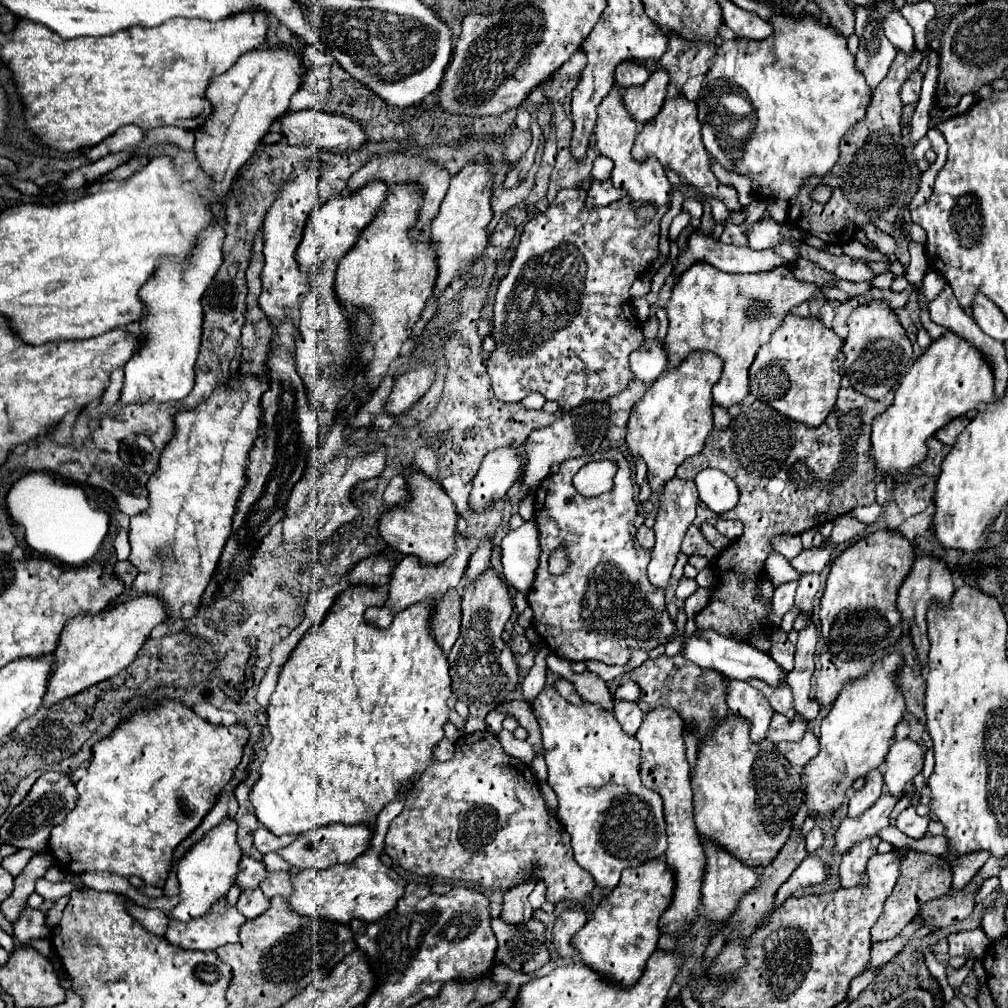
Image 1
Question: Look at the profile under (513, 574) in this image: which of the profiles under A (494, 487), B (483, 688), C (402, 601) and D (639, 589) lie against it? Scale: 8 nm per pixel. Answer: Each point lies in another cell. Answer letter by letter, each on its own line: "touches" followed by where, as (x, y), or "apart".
A: apart
B: touches (507, 584)
C: apart
D: touches (538, 557)

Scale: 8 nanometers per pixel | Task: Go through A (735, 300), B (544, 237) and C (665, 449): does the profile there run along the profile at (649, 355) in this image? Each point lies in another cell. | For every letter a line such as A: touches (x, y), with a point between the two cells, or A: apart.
A: touches (667, 355)
B: touches (629, 362)
C: touches (656, 377)

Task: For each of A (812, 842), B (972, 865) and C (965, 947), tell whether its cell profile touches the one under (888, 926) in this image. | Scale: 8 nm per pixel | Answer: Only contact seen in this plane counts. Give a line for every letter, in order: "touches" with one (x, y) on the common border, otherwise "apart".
A: apart
B: touches (952, 877)
C: apart

